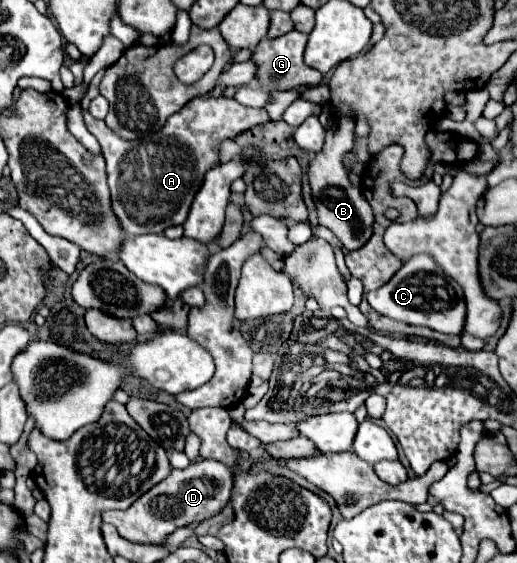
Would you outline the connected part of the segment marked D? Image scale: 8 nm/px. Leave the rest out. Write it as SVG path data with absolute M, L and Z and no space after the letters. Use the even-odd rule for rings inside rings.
M198 460L184 470L172 470L162 482L150 488L150 492L142 494L130 508L104 512L102 520L114 524L120 536L124 536L130 542L160 544L176 528L216 516L228 504L230 488L232 488L232 472L224 464L216 460Z

